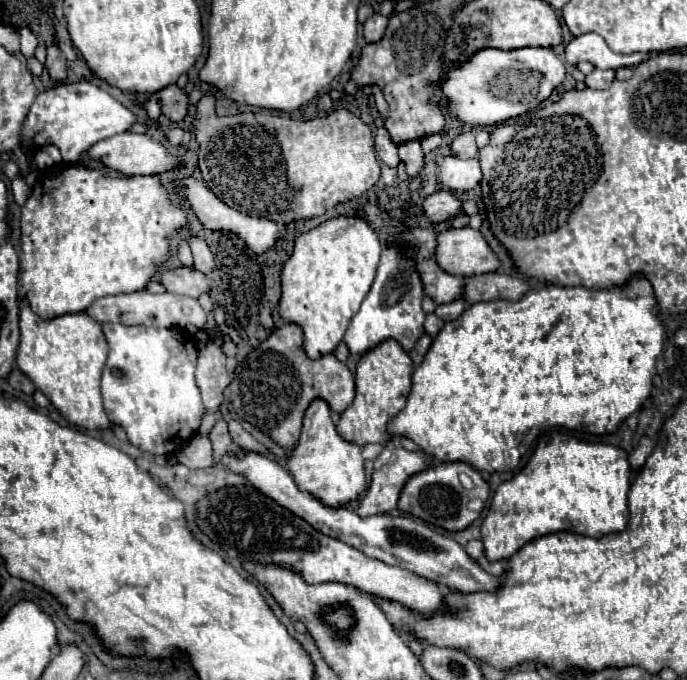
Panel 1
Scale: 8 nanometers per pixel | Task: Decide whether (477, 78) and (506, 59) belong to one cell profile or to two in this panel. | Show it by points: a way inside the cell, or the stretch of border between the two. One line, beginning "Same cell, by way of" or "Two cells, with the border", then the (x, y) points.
Same cell, by way of (487, 62)

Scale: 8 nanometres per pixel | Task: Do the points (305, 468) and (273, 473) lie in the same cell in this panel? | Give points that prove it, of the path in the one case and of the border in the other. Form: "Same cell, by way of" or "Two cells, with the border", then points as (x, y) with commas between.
Two cells, with the border (283, 463), (301, 490), (310, 492), (327, 506), (339, 507), (350, 504)

